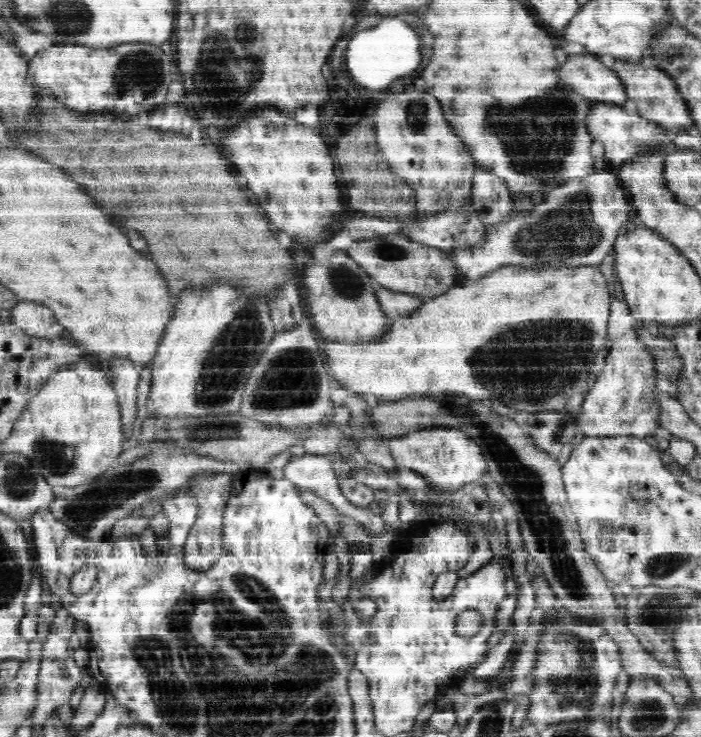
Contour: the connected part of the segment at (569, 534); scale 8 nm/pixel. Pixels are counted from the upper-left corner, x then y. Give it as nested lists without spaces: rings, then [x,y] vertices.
[[[442,391],[438,394],[422,393],[419,395],[404,395],[399,399],[370,399],[369,407],[363,410],[363,426],[371,428],[371,436],[373,440],[387,444],[390,440],[401,438],[410,433],[422,431],[424,429],[434,429],[436,426],[444,426],[444,428],[458,430],[471,438],[482,452],[482,456],[486,461],[487,468],[490,468],[488,474],[492,476],[491,480],[500,484],[504,489],[506,497],[516,506],[516,518],[520,522],[520,528],[524,530],[524,542],[526,542],[526,552],[534,556],[536,562],[540,562],[548,584],[552,586],[552,592],[558,596],[558,600],[562,602],[562,606],[566,608],[566,612],[570,612],[572,616],[578,616],[590,624],[596,624],[604,630],[604,634],[608,634],[616,644],[642,644],[636,634],[628,628],[628,618],[624,614],[624,610],[618,608],[612,590],[608,590],[604,576],[598,572],[598,568],[594,566],[594,562],[590,560],[590,556],[586,556],[584,548],[582,548],[582,540],[578,536],[578,522],[576,516],[570,510],[568,504],[568,496],[565,489],[564,479],[562,478],[562,468],[558,459],[545,452],[538,452],[538,449],[530,444],[530,438],[526,438],[526,430],[524,426],[520,426],[511,416],[502,416],[484,406],[484,402],[478,399],[472,399],[464,392]]]

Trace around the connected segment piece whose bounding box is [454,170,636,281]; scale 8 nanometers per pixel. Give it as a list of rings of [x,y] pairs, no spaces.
[[[610,170],[590,173],[583,179],[572,179],[562,184],[560,188],[554,188],[548,192],[548,198],[544,204],[536,206],[530,215],[516,218],[510,223],[505,223],[490,228],[491,234],[485,246],[474,249],[461,249],[454,252],[460,275],[465,280],[476,280],[485,275],[490,269],[498,265],[518,264],[526,267],[575,267],[576,265],[599,265],[600,262],[613,249],[619,240],[618,230],[626,225],[630,218],[636,216],[636,208],[630,200],[630,194],[626,188],[622,188],[620,177]]]

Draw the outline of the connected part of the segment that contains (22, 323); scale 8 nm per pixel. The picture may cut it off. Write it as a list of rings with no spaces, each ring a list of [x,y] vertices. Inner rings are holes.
[[[21,300],[10,311],[13,323],[29,333],[44,337],[64,334],[64,326],[59,323],[54,311],[42,301]]]

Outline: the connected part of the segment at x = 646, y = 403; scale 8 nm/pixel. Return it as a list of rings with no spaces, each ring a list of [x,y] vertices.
[[[640,324],[635,325],[613,344],[596,384],[584,397],[584,414],[576,423],[586,436],[647,437],[662,427],[662,403],[658,390],[658,363],[654,352],[640,335]]]

